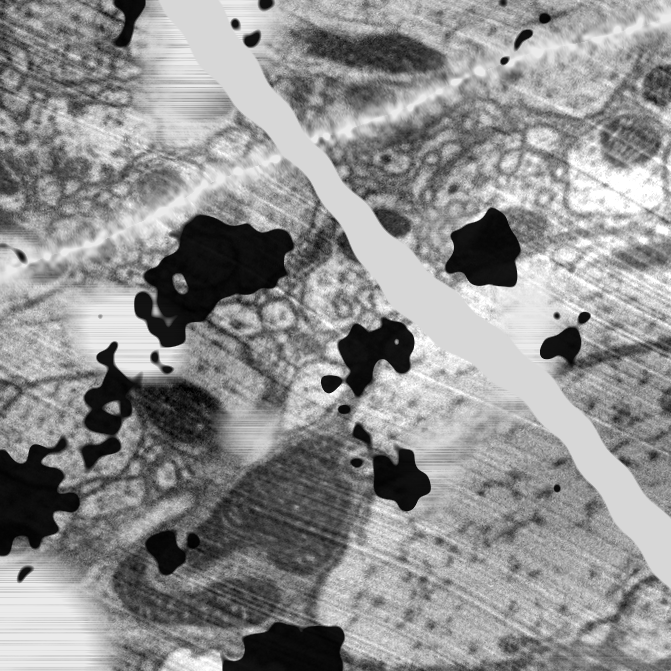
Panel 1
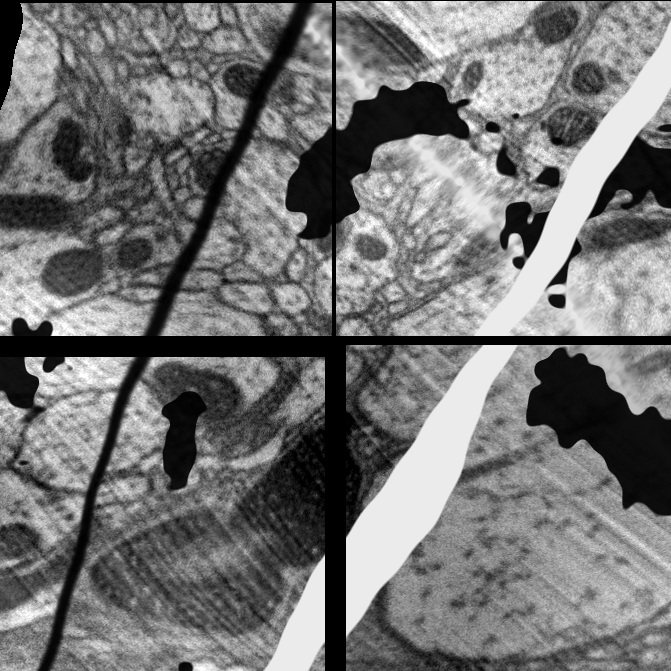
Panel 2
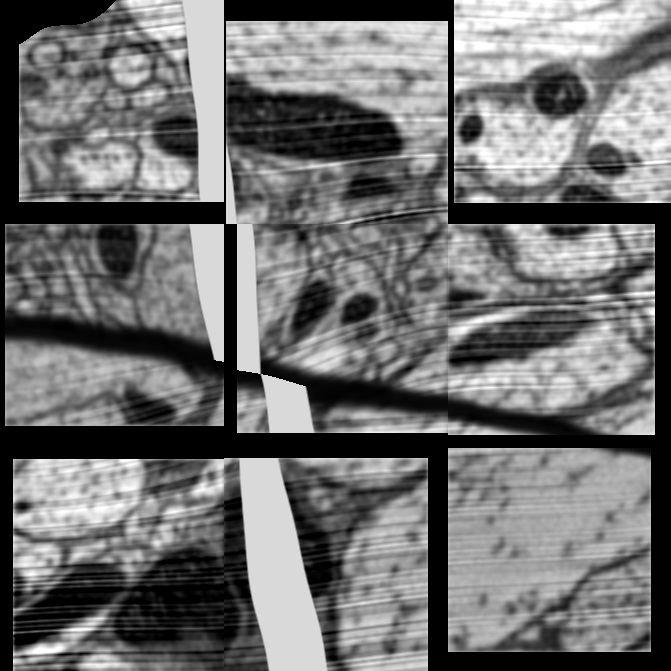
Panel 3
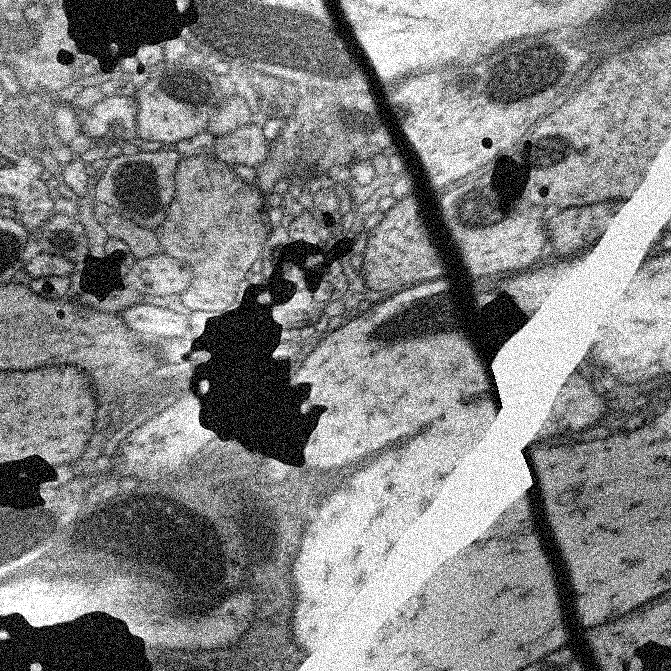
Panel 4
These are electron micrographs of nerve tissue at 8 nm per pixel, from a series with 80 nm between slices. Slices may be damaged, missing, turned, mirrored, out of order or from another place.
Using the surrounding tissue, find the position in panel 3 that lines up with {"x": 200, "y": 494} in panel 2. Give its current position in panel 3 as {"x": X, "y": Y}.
{"x": 174, "y": 541}

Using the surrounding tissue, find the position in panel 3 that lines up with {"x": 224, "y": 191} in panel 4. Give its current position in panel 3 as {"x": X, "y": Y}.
{"x": 264, "y": 242}

